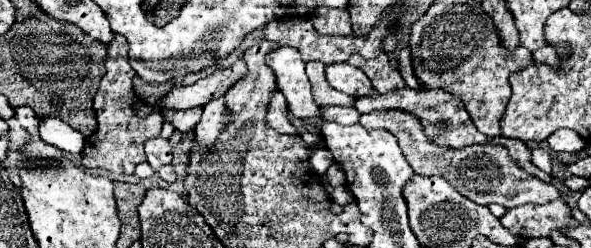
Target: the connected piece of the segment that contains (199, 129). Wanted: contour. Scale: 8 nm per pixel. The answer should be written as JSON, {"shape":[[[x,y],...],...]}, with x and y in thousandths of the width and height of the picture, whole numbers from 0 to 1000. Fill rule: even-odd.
{"shape":[[[367,391],[357,415],[347,423],[343,472],[330,512],[330,577],[337,593],[354,593],[360,569],[371,552],[371,536],[384,504],[384,440],[381,440],[381,399]]]}

